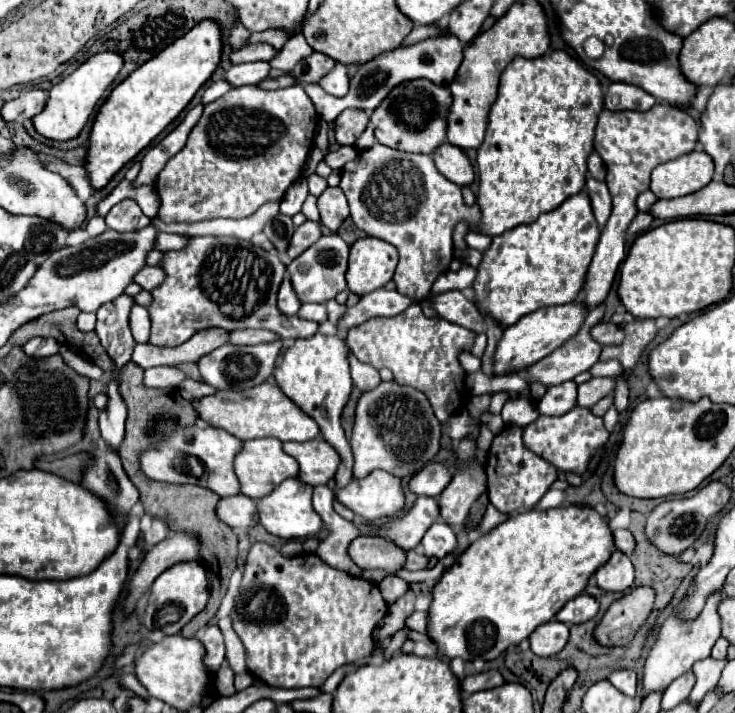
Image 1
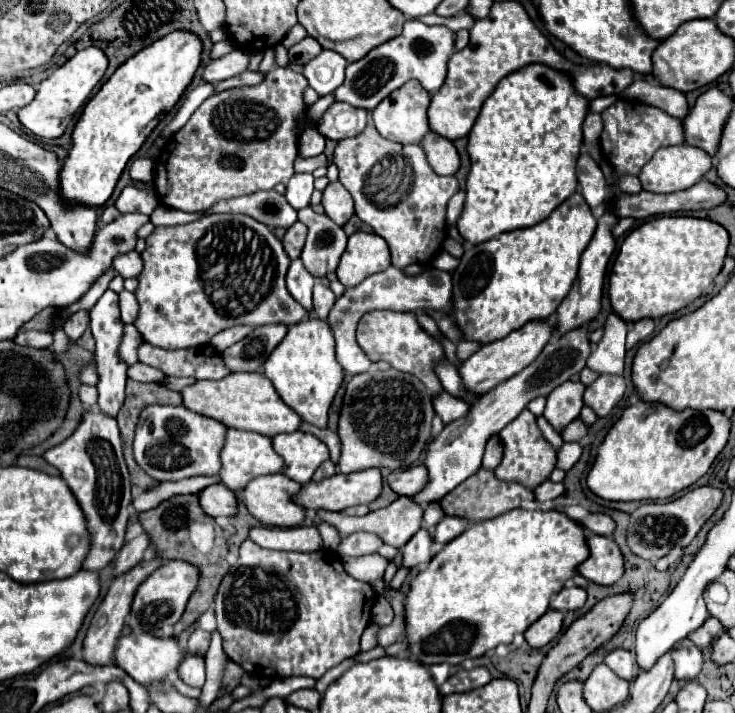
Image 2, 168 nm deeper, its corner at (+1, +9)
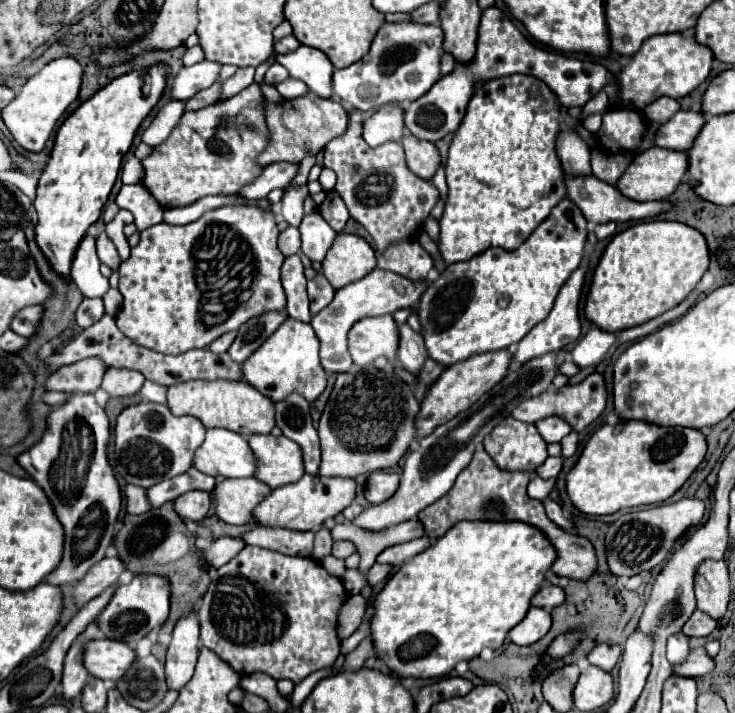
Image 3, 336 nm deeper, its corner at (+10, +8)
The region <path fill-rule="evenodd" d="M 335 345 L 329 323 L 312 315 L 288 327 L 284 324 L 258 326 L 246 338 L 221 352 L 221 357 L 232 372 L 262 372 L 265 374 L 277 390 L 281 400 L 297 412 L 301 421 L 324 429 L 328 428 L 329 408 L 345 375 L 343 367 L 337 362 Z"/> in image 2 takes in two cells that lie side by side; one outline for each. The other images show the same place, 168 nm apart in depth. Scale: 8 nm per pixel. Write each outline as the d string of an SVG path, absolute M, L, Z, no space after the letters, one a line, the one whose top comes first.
M312 315L288 326L287 335L263 363L262 373L269 378L281 400L297 412L301 421L320 429L328 428L329 408L344 381L345 373L337 362L335 345L329 323Z
M284 324L258 326L243 340L221 352L232 372L262 372L263 363L287 335Z

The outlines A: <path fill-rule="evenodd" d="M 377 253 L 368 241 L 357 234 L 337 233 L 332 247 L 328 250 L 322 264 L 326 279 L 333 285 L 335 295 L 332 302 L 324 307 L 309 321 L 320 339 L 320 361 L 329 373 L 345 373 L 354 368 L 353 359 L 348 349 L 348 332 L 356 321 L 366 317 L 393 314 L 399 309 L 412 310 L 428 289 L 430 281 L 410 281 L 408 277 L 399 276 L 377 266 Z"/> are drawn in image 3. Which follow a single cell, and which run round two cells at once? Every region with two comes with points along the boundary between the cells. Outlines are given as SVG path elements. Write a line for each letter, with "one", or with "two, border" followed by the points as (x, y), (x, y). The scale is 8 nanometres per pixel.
A: two, border (377, 266), (364, 276), (335, 290)

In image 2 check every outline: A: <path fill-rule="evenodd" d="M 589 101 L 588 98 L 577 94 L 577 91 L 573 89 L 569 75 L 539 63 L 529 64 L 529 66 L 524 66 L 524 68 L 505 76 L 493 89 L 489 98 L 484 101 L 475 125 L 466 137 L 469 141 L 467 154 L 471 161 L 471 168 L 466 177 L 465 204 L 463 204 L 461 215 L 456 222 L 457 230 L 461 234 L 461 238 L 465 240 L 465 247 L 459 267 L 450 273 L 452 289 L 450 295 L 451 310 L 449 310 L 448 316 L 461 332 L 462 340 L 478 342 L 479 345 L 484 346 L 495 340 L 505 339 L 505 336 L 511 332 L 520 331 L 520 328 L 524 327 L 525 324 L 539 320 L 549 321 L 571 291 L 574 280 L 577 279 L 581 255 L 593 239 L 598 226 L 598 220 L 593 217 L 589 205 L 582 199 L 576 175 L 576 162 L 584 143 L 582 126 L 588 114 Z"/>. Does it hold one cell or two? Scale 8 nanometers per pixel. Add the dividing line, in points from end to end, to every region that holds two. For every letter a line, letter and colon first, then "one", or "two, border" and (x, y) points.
A: two, border (578, 190), (569, 195), (545, 219), (534, 225), (504, 231), (486, 241), (465, 246)

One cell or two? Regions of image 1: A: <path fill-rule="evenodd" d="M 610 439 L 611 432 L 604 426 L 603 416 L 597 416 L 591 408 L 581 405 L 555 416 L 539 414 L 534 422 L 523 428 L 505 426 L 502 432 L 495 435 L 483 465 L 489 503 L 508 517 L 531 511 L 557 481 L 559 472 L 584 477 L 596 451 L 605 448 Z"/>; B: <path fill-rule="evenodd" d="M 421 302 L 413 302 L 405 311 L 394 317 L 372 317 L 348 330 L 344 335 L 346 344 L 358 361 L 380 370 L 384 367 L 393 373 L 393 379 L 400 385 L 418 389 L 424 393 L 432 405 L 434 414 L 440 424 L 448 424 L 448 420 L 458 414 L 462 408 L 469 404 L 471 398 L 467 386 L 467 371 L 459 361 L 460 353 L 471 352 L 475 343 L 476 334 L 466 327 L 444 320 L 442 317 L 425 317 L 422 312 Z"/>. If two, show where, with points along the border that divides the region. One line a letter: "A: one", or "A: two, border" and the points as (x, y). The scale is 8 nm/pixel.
A: two, border (523, 428), (521, 433), (523, 444), (530, 451), (547, 460), (559, 471)
B: one

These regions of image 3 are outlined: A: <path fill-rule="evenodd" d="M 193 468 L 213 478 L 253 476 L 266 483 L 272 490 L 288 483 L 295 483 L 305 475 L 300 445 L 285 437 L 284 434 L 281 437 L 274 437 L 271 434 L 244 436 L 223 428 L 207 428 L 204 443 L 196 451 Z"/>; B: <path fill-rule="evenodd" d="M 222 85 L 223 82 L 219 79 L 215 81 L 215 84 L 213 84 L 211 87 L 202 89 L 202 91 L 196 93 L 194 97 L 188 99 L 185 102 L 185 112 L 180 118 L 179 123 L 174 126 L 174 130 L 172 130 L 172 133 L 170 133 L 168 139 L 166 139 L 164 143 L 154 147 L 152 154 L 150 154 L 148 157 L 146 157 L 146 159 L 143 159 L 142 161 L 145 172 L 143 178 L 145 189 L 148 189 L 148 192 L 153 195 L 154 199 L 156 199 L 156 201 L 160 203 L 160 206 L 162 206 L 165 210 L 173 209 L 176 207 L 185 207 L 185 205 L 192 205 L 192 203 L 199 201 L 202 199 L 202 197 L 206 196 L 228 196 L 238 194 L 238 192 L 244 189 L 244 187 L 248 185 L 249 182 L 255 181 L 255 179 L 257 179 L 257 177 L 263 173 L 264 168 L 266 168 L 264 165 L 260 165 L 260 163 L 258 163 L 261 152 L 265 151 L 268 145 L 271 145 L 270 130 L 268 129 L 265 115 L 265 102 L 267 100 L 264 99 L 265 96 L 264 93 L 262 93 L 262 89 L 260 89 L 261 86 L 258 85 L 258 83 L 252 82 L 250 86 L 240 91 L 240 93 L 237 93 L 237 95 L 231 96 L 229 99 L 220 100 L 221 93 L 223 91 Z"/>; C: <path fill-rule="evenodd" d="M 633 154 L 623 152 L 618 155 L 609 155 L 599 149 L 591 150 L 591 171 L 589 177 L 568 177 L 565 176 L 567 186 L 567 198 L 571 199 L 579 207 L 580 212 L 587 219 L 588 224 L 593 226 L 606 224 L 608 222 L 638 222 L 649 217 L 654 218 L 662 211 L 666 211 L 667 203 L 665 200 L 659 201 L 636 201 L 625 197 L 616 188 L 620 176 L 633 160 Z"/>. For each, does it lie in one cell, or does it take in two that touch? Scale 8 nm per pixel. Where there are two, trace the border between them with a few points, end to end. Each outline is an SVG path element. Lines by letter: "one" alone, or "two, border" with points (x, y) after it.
A: two, border (247, 436), (247, 443), (257, 461), (257, 467), (253, 475)
B: two, border (219, 100), (195, 110), (185, 110)
C: two, border (592, 175), (604, 181), (615, 186)

